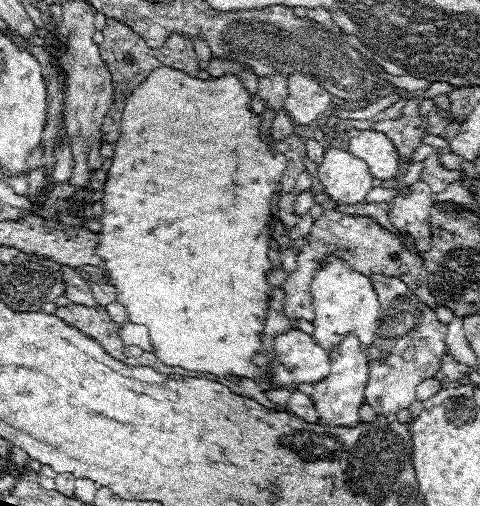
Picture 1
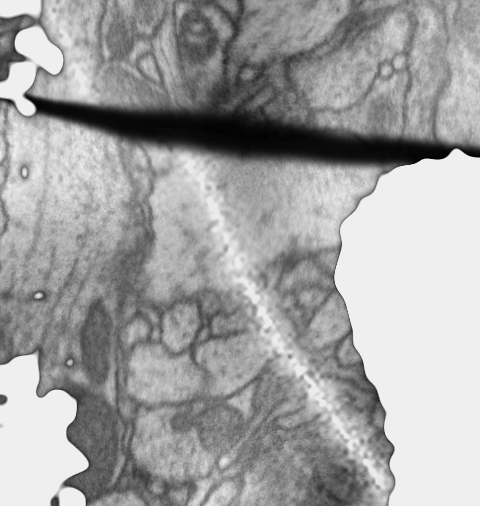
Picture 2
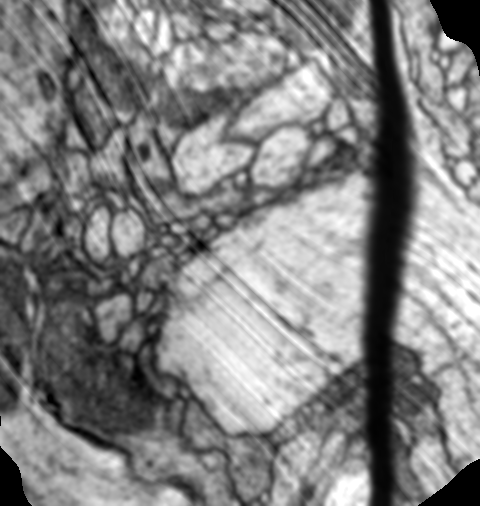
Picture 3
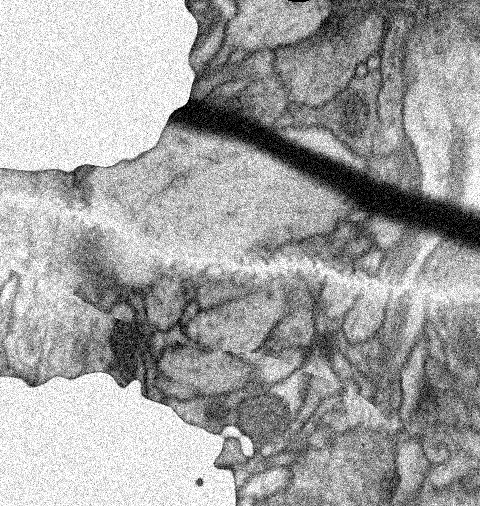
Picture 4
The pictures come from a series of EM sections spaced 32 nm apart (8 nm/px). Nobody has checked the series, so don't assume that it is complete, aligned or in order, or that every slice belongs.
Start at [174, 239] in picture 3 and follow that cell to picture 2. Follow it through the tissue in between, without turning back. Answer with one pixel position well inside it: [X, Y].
[310, 298]

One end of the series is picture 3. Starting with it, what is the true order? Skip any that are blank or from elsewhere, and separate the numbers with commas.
3, 1, 2, 4

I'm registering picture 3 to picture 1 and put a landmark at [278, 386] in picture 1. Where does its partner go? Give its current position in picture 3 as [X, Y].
[337, 144]

